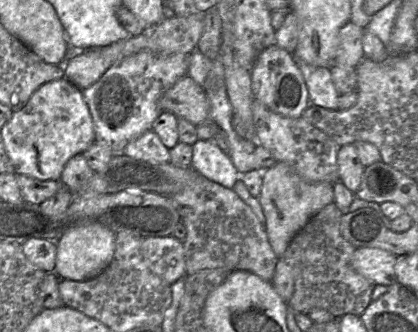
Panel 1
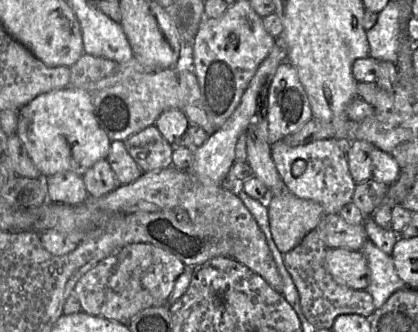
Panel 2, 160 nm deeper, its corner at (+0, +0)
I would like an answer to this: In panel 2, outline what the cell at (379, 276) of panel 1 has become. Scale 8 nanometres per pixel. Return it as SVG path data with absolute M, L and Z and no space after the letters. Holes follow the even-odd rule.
M345 248L328 249L325 267L339 284L354 290L365 290L370 282L366 257L360 251Z

